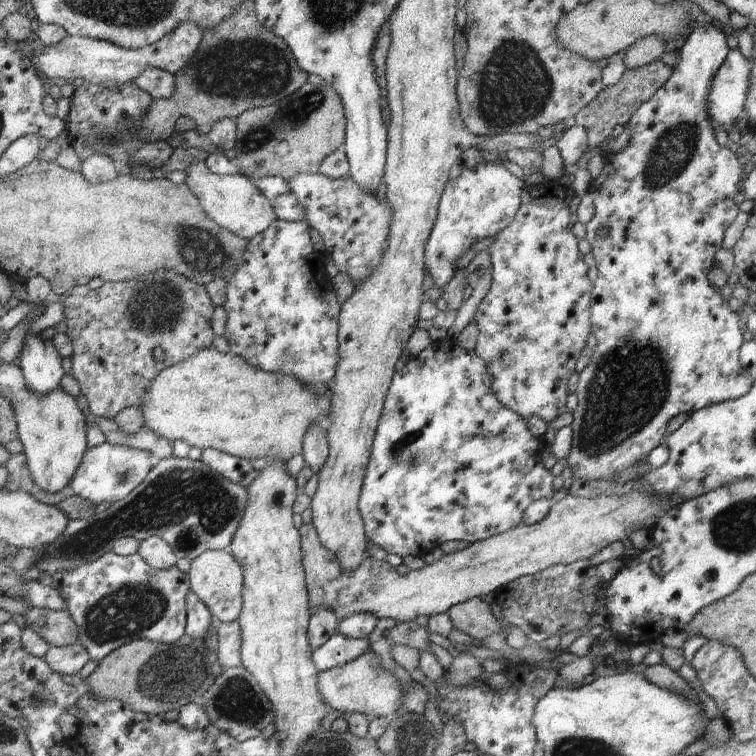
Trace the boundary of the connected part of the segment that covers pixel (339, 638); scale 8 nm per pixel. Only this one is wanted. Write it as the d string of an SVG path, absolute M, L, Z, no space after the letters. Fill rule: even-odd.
M336 632L313 651L311 657L318 670L327 671L352 662L370 648L368 637L347 637Z

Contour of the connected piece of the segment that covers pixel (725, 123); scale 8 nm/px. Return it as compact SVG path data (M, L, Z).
M738 48L730 49L712 79L707 96L707 113L712 128L720 126L728 133L736 128L750 89L751 66L752 59L746 59Z

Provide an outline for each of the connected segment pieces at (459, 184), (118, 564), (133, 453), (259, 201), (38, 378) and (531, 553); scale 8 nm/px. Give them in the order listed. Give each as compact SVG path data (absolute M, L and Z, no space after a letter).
M495 159L473 167L463 166L461 174L447 182L437 208L437 217L425 244L425 268L434 284L442 289L456 274L456 260L478 240L497 236L518 212L525 182Z
M109 550L95 561L84 563L69 571L55 572L52 580L52 587L64 597L67 610L76 623L79 643L96 662L100 662L113 650L136 639L172 644L185 633L187 625L185 598L191 586L189 573L180 571L176 566L155 569L138 554L121 557Z
M108 442L94 448L87 448L69 485L76 495L90 501L98 509L122 500L138 486L152 468L151 453Z
M205 161L193 162L185 168L185 182L192 194L199 198L205 213L218 225L228 229L233 235L250 240L264 232L277 218L271 201L252 184L250 178L239 172L235 175L217 175L211 173Z
M28 333L23 338L23 346L20 352L19 367L23 372L26 384L32 392L45 395L52 389L60 387L64 370L62 369L62 357L58 354L54 343L50 339L42 339L42 334Z
M638 489L618 494L617 491L605 495L599 494L592 498L567 495L562 500L552 503L552 508L542 522L533 525L516 525L503 533L468 545L464 550L443 555L434 564L427 565L420 570L410 571L407 575L400 575L396 568L386 561L379 561L368 557L356 571L345 573L337 562L336 555L322 546L314 525L302 525L299 528L301 538L301 561L305 570L305 581L309 594L310 611L316 607L326 607L333 610L341 619L351 617L356 613L372 613L378 619L393 618L398 623L411 621L416 616L432 616L446 613L455 604L466 602L474 596L484 596L488 592L498 590L504 584L512 582L520 576L536 574L546 567L554 565L569 565L580 559L592 558L603 548L616 541L629 538L634 530L645 528L654 530L657 522L675 504L669 496L661 499L656 495L649 495Z

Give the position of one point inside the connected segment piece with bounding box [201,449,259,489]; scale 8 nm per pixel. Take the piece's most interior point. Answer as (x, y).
(240, 471)

